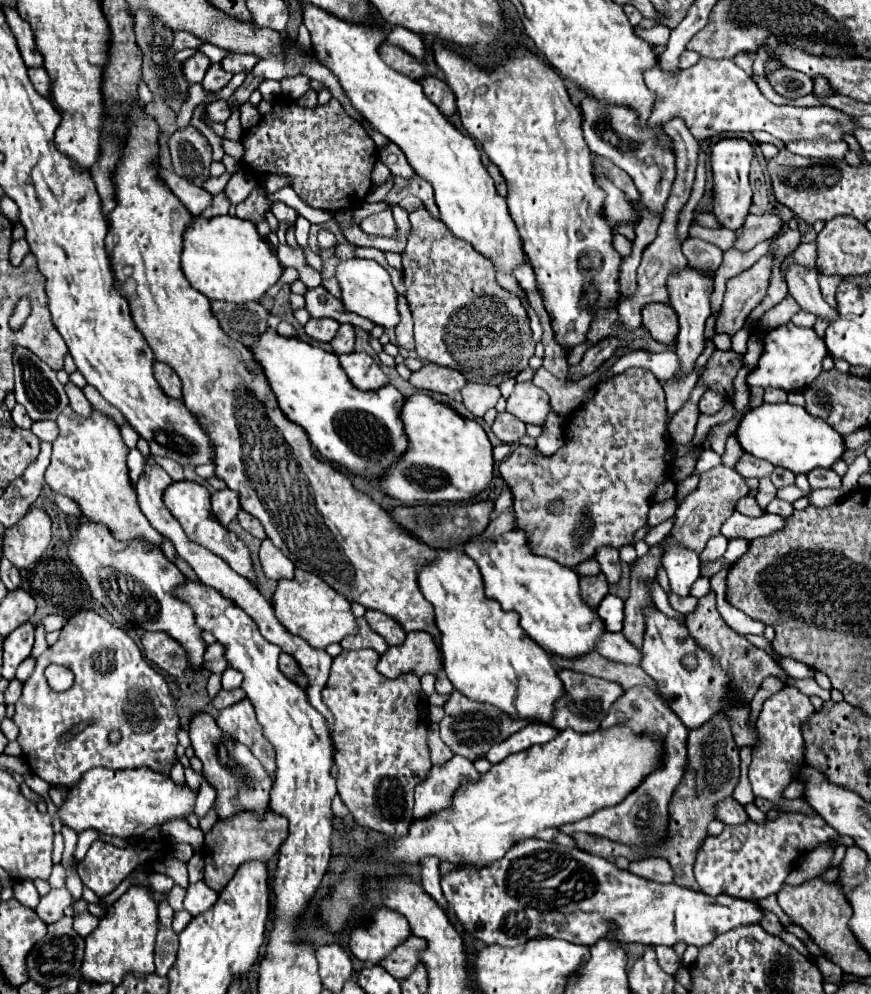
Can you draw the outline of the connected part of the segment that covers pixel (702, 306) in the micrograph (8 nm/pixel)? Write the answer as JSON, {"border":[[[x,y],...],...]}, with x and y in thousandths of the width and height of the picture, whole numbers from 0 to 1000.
{"border":[[[785,270],[778,276],[772,276],[767,282],[767,294],[769,294],[769,304],[772,310],[776,312],[778,320],[781,320],[781,336],[776,340],[776,356],[781,362],[781,370],[774,376],[776,382],[790,378],[797,368],[799,368],[799,360],[806,356],[808,352],[808,324],[815,318],[815,298],[817,298],[817,286],[820,282],[797,270]]]}

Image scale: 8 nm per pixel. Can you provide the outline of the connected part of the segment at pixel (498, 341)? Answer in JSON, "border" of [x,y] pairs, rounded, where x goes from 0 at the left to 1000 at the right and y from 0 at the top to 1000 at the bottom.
{"border":[[[489,209],[471,215],[473,233],[468,237],[468,247],[462,258],[462,278],[466,286],[468,308],[475,320],[475,340],[478,354],[485,362],[498,364],[503,368],[514,368],[533,376],[537,384],[546,386],[576,386],[583,380],[592,380],[602,370],[606,370],[608,358],[613,358],[613,342],[604,312],[599,310],[595,298],[579,292],[569,280],[567,270],[551,258],[544,249],[537,249],[533,241],[524,241],[510,223],[496,219]]]}

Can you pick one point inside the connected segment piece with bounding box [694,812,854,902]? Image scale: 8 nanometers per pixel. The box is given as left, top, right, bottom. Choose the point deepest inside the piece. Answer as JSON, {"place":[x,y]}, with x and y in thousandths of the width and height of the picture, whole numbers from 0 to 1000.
{"place":[861,866]}

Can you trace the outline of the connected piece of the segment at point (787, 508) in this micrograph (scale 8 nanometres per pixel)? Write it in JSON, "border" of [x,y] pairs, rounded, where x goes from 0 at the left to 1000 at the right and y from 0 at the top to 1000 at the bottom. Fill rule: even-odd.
{"border":[[[889,501],[889,503],[882,507],[879,514],[900,520],[906,520],[912,515],[912,509],[909,509],[907,505],[900,505],[900,503],[896,503],[896,501]]]}

